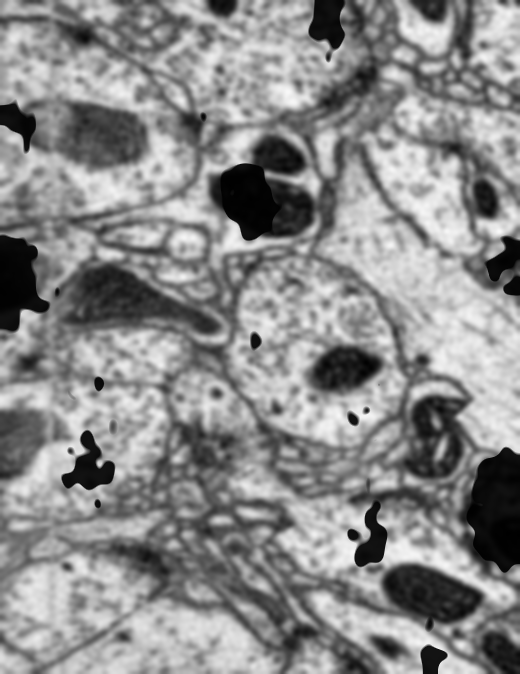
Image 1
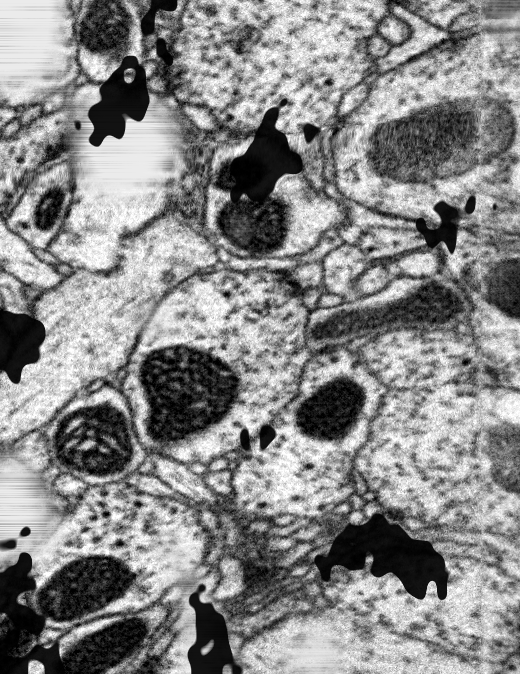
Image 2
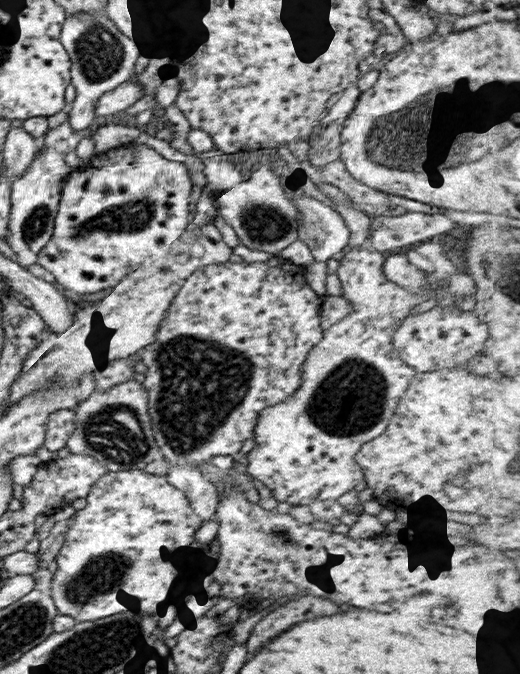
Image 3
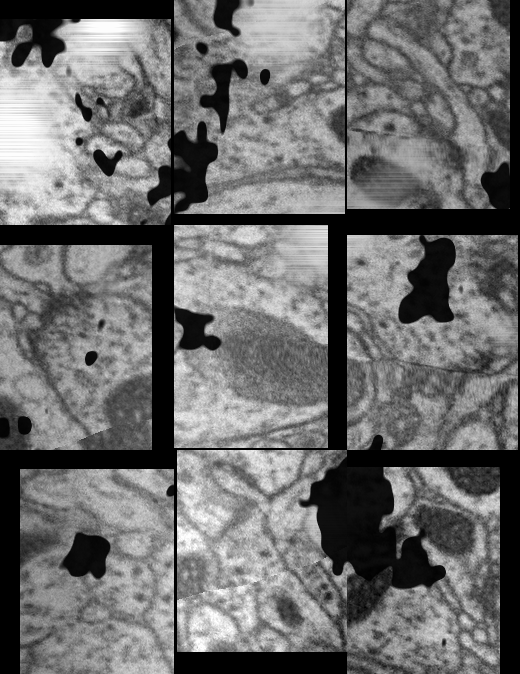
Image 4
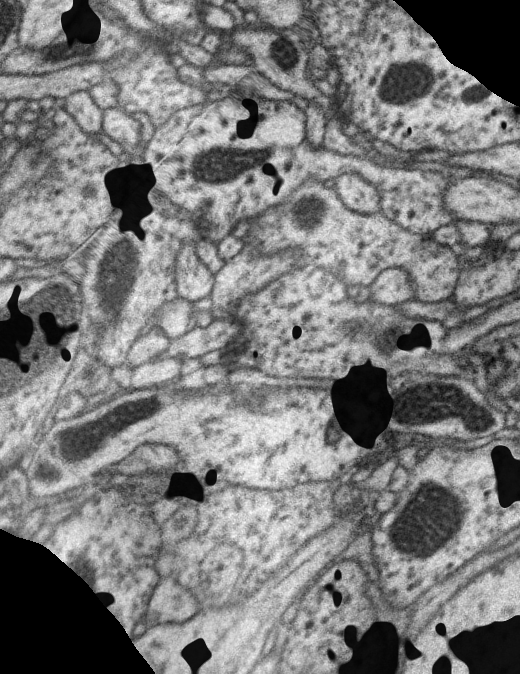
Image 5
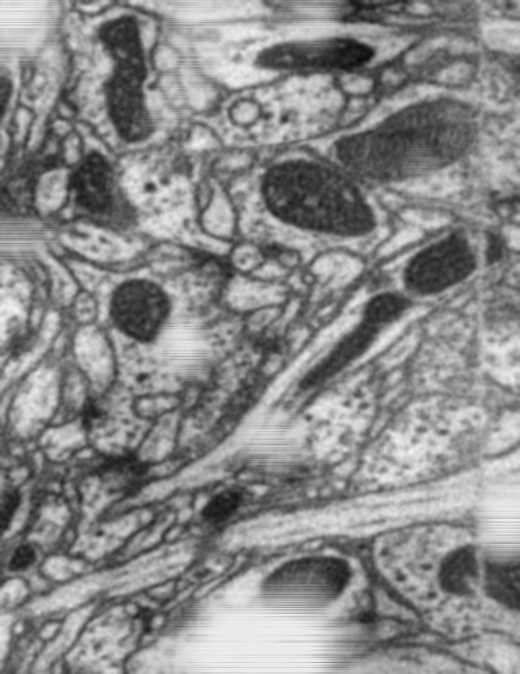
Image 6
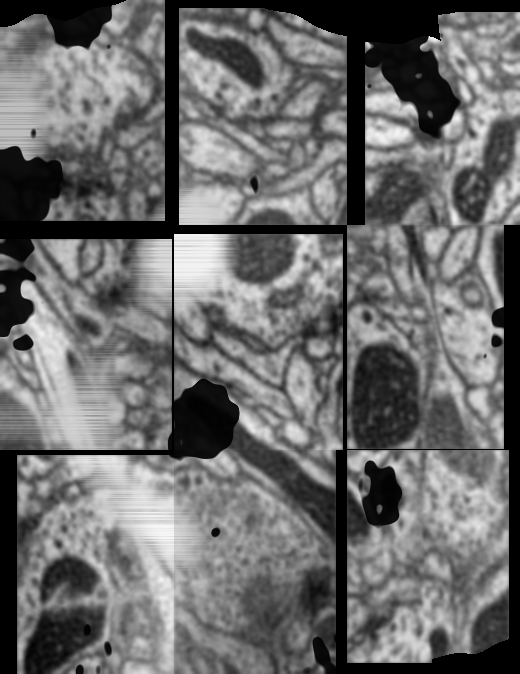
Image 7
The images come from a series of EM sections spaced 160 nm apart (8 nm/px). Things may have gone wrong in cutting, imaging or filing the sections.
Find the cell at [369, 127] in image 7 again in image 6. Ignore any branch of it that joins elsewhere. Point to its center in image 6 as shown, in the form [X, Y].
[51, 189]

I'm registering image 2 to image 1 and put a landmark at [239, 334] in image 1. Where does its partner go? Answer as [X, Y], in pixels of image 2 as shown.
[292, 341]

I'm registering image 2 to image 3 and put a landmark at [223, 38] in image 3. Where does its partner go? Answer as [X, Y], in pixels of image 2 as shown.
[235, 26]

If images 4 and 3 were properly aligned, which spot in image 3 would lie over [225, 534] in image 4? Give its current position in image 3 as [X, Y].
[152, 326]

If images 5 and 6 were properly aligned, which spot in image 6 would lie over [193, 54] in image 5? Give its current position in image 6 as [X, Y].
[72, 116]

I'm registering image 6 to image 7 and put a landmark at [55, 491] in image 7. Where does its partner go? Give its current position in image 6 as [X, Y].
[368, 575]

